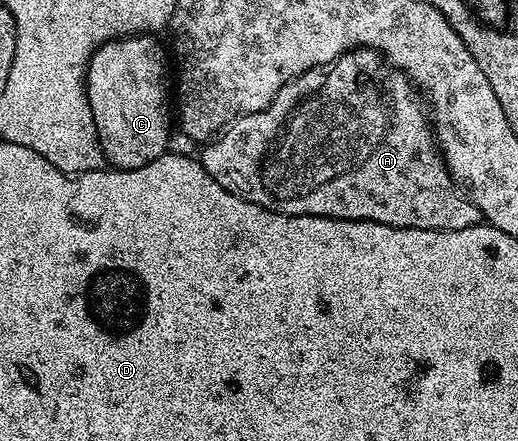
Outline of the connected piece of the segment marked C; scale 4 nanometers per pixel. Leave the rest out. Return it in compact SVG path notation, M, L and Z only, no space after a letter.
M142 33L104 43L85 69L85 92L106 160L122 171L139 169L166 154L171 123L171 87L165 84L165 55L156 38Z

